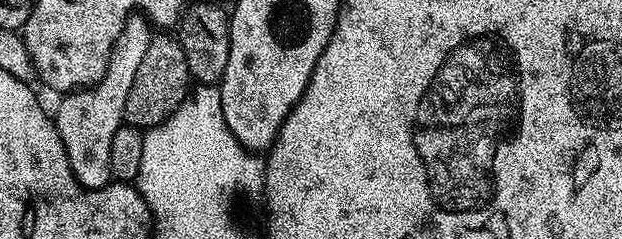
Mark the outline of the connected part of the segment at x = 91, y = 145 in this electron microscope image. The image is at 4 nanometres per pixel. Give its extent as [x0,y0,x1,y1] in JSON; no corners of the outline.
[53,17,153,190]

